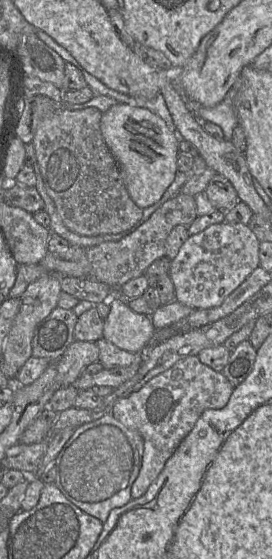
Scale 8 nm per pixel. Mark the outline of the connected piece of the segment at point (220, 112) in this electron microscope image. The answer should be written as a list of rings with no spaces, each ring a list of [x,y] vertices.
[[[233,88],[213,107],[204,107],[198,103],[189,103],[189,106],[196,112],[201,122],[218,125],[223,131],[224,140],[231,140],[234,129],[238,126],[238,117],[233,104]]]

